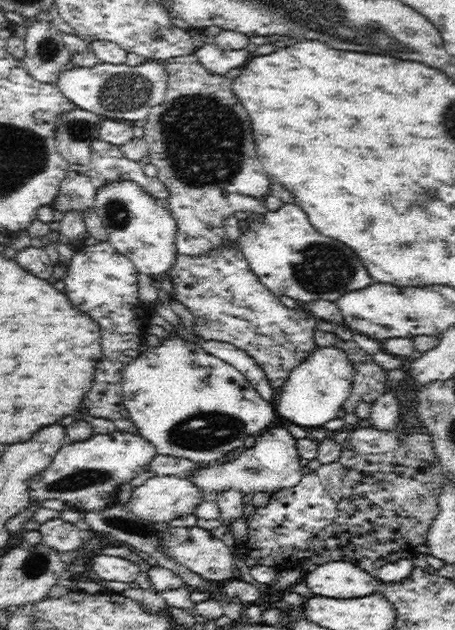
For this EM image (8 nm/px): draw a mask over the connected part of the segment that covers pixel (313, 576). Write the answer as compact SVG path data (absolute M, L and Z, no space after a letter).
M327 561L307 571L306 585L313 595L329 598L359 598L380 589L381 582L349 562Z

